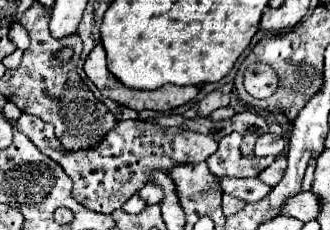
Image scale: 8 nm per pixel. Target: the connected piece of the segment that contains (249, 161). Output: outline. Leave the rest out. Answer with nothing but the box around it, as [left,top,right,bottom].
[207,132,273,178]

